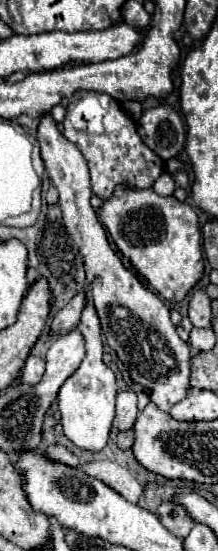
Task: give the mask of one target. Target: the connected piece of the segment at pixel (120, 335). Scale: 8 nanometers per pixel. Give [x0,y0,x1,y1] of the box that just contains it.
[37,114,191,412]

